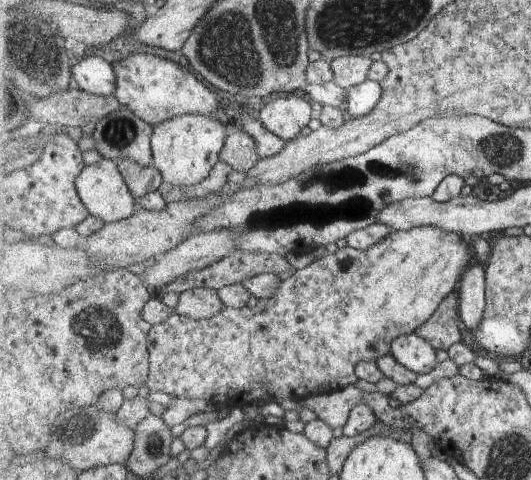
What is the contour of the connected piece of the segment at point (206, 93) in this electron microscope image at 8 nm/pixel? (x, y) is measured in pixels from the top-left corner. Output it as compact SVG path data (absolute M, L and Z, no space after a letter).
M131 53L113 65L118 77L115 93L118 101L152 126L187 114L221 117L221 112L217 111L217 93L171 59L153 53Z

